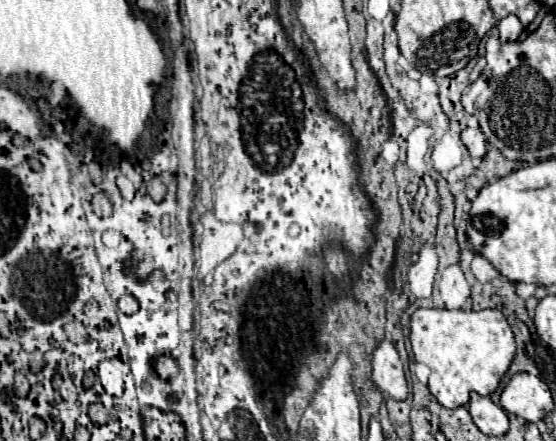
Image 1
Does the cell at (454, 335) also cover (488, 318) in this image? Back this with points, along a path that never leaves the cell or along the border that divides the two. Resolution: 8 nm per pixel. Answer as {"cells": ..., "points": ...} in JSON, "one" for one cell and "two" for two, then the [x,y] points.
{"cells":"one","points":[[473,335]]}

